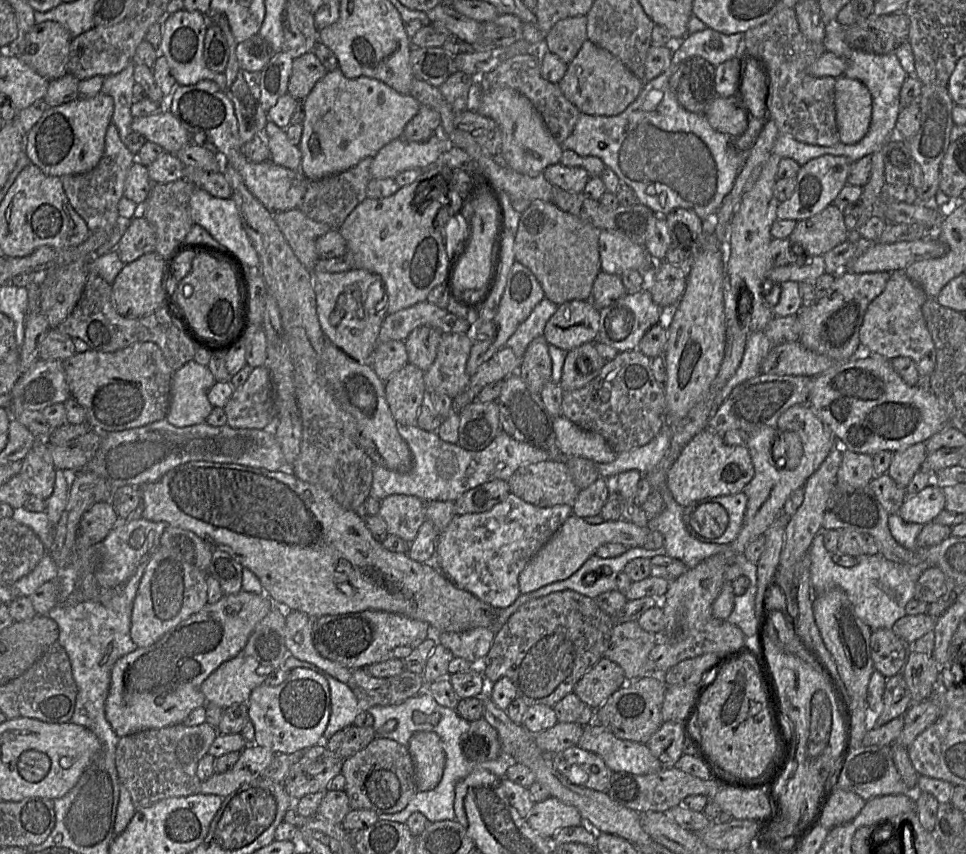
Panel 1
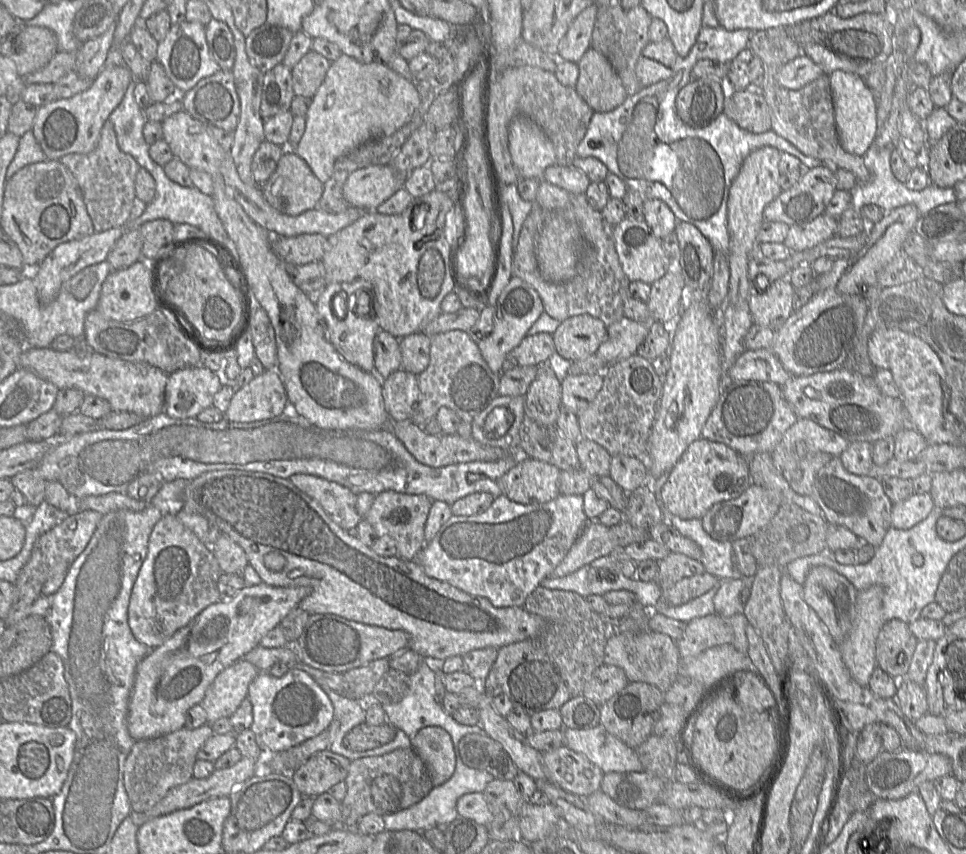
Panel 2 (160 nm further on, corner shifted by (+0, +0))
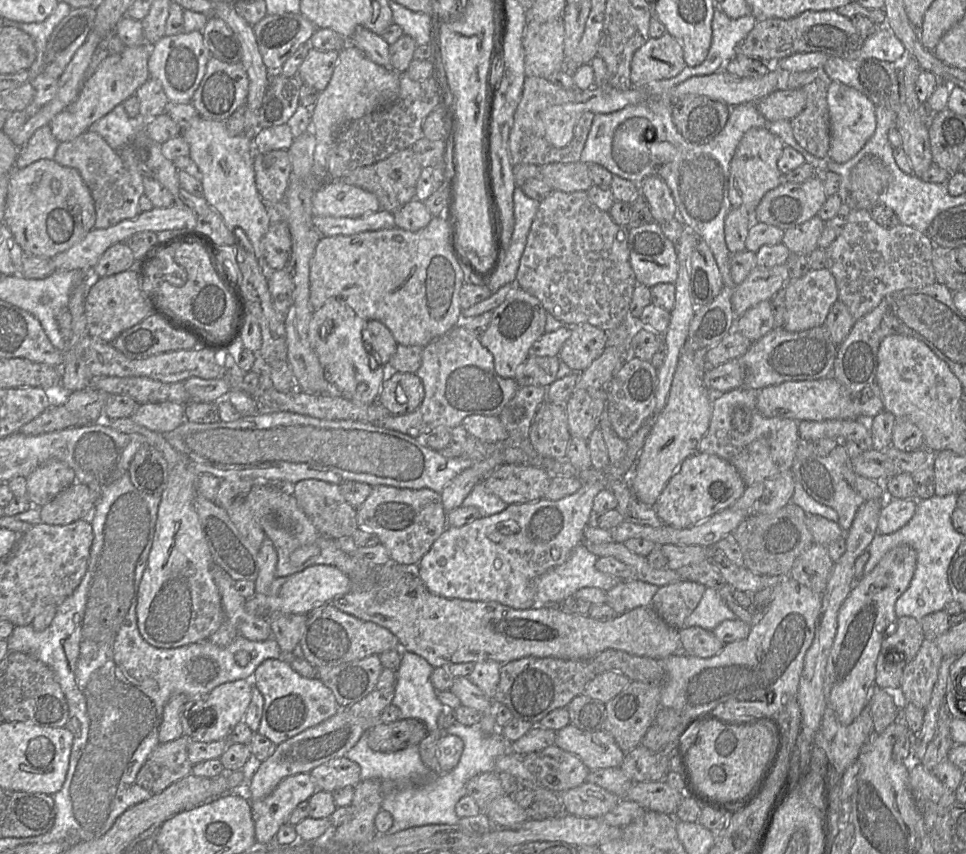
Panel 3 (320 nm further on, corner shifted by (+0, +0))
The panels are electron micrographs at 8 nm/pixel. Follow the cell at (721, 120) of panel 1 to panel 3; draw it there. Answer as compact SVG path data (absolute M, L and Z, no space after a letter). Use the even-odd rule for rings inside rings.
M803 89L778 90L756 102L758 111L766 120L791 120L801 113L806 105Z

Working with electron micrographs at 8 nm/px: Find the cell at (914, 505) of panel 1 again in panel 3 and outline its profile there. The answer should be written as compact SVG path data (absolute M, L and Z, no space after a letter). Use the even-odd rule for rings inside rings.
M887 498L880 510L877 531L881 534L893 533L905 526L915 514L917 498Z

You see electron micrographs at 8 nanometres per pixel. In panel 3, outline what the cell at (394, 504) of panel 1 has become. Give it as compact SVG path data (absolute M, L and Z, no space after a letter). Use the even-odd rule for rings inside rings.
M372 487L367 499L357 509L356 519L358 527L375 533L392 562L406 566L416 566L447 528L447 513L441 495L428 488Z

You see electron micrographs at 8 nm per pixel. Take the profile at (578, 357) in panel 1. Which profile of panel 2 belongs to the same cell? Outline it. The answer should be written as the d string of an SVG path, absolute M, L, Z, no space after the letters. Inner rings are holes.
M603 373L568 374L561 382L561 403L577 415L596 397L603 385Z

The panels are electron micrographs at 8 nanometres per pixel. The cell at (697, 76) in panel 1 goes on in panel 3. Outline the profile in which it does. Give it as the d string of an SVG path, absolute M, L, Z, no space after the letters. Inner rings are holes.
M687 95L674 101L673 122L681 135L694 144L707 144L727 123L730 106L706 96Z

